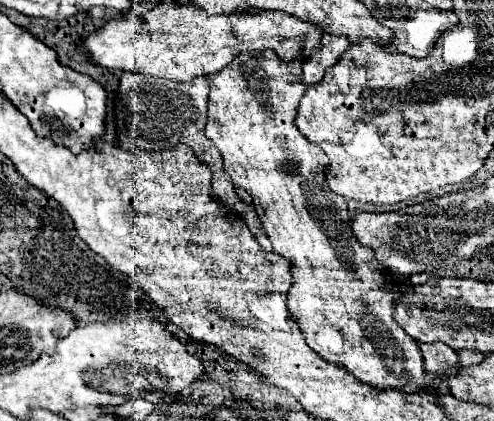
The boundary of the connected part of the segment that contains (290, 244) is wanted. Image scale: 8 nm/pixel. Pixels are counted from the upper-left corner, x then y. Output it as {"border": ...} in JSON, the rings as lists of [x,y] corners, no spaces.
{"border":[[[264,50],[260,54],[240,54],[236,56],[224,70],[216,72],[214,76],[208,76],[208,82],[210,82],[210,94],[208,94],[208,124],[204,128],[204,134],[214,142],[214,146],[220,150],[222,158],[224,158],[224,170],[230,174],[232,182],[240,188],[244,188],[250,196],[252,196],[252,204],[256,208],[256,214],[262,222],[262,228],[266,230],[274,250],[278,254],[282,254],[284,258],[288,258],[292,262],[292,278],[294,278],[294,284],[288,292],[288,310],[292,314],[292,318],[296,320],[296,324],[300,326],[308,346],[318,352],[322,358],[326,358],[328,362],[332,364],[338,364],[338,366],[344,366],[344,370],[348,370],[356,380],[360,382],[368,382],[370,386],[376,386],[378,390],[388,390],[388,388],[396,388],[396,390],[406,390],[406,394],[420,394],[420,390],[424,390],[424,386],[428,384],[428,378],[424,374],[424,358],[422,358],[422,352],[420,352],[420,346],[416,340],[408,338],[408,334],[396,324],[394,320],[394,302],[392,302],[392,290],[388,290],[388,282],[390,282],[390,276],[386,274],[386,270],[380,266],[380,262],[376,262],[374,258],[374,252],[368,248],[368,246],[362,246],[354,234],[352,234],[352,228],[350,228],[350,216],[348,216],[348,202],[344,198],[340,198],[338,194],[334,194],[330,188],[328,188],[328,182],[326,182],[326,174],[324,170],[328,168],[328,158],[326,154],[310,144],[302,134],[300,130],[296,128],[294,124],[294,116],[296,116],[296,110],[298,110],[298,102],[304,94],[304,84],[302,84],[302,62],[282,62],[274,52],[270,50]]]}

